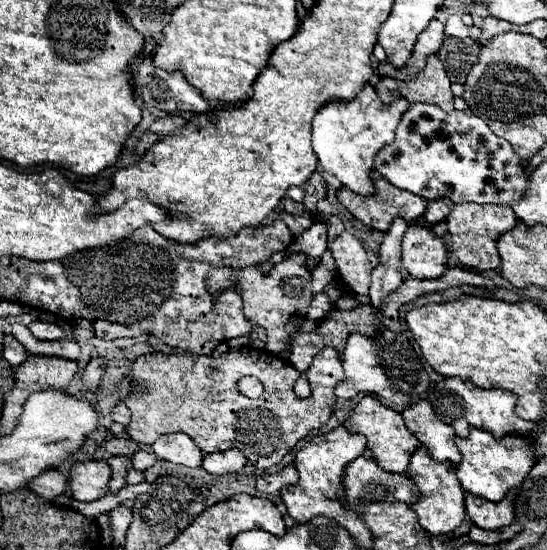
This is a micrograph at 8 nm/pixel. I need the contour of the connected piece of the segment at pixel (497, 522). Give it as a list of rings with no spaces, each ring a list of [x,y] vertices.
[[[466,492],[466,512],[482,530],[498,530],[514,522],[514,496],[508,494],[500,502],[486,502],[480,496]]]

